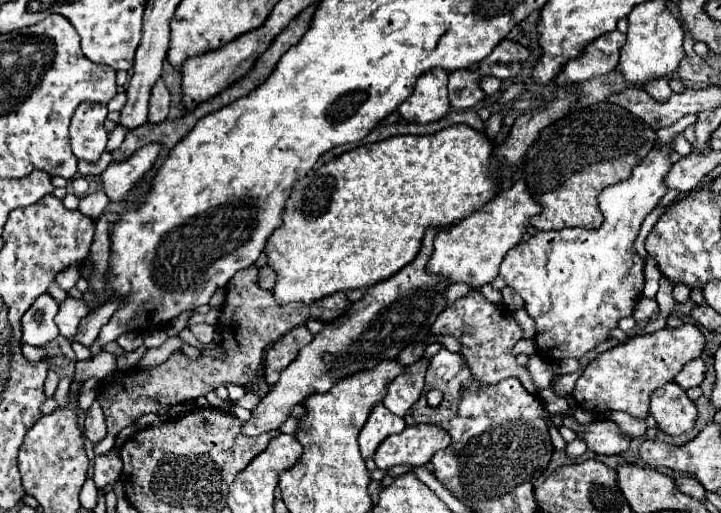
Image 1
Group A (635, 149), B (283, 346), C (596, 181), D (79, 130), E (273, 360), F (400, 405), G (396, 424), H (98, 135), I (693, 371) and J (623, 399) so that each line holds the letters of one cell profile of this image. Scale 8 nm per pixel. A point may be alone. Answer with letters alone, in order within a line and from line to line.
A C
B E
D H
F
G
I
J

